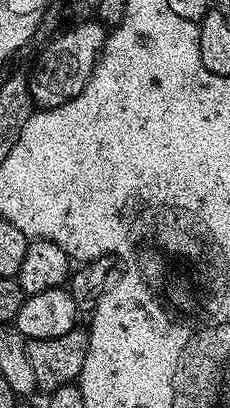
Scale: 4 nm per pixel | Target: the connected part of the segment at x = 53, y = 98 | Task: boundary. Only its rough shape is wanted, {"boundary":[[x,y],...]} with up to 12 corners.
{"boundary":[[95,17],[56,34],[30,72],[36,108],[85,89],[109,34]]}

